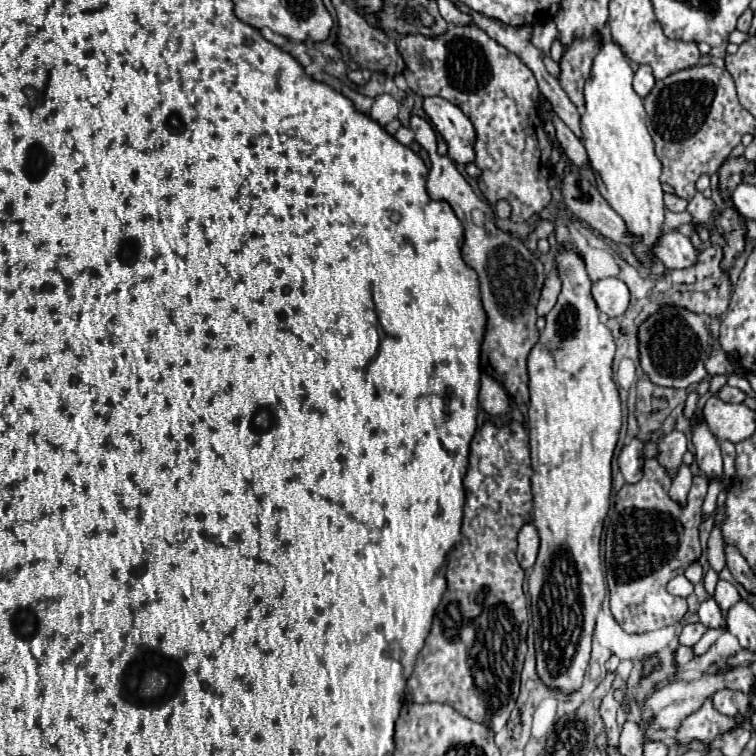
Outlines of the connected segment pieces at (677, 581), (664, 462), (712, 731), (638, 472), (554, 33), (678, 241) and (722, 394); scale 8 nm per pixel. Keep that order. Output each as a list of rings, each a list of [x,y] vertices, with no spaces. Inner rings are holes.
[[[678,575],[668,583],[668,593],[678,597],[688,597],[692,591],[694,591],[694,585],[684,575]]]
[[[676,429],[668,435],[664,435],[658,443],[658,463],[666,469],[666,473],[672,479],[678,475],[678,469],[682,465],[682,457],[688,451],[686,445],[688,445],[686,435],[682,431],[676,431]]]
[[[708,699],[696,713],[686,717],[678,725],[674,741],[678,747],[688,747],[690,743],[696,741],[708,745],[716,735],[734,729],[734,725],[736,725],[736,717],[726,717],[718,713],[712,705],[712,699]]]
[[[632,439],[630,445],[626,445],[618,457],[618,467],[628,485],[634,485],[642,479],[642,465],[644,465],[644,455],[642,455],[642,441]]]
[[[544,21],[544,23],[536,23],[536,25],[534,25],[532,43],[534,43],[540,51],[548,53],[548,51],[550,51],[550,45],[552,45],[552,41],[554,41],[556,37],[558,37],[558,29],[556,29],[554,21]]]
[[[680,231],[662,233],[658,245],[654,247],[654,255],[668,267],[668,269],[686,269],[698,263],[698,251],[692,245],[690,237],[682,235]]]
[[[724,385],[716,395],[718,395],[722,401],[726,401],[726,403],[742,403],[742,401],[746,399],[746,395],[744,395],[740,389],[730,387],[730,385]]]

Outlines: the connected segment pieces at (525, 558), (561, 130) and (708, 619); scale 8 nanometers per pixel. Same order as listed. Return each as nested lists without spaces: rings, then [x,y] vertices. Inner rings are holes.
[[[526,523],[520,529],[520,535],[518,535],[518,551],[516,551],[516,557],[518,557],[518,563],[520,563],[522,569],[530,569],[536,563],[538,545],[540,545],[540,539],[538,539],[536,527],[532,523]]]
[[[548,111],[548,119],[552,121],[552,125],[556,129],[556,139],[558,139],[560,147],[566,151],[568,159],[578,167],[586,167],[588,165],[588,155],[586,155],[586,149],[584,149],[582,141],[568,129],[568,125],[554,111]]]
[[[706,599],[700,605],[698,617],[706,629],[726,629],[726,619],[722,615],[722,609],[718,607],[718,603],[714,599]]]

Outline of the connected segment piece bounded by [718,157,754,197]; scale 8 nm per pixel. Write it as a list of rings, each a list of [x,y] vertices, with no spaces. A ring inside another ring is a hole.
[[[738,157],[738,159],[734,159],[734,161],[726,159],[724,165],[720,167],[720,171],[718,171],[718,173],[720,173],[720,187],[722,187],[722,193],[724,193],[726,197],[730,197],[732,189],[734,189],[738,183],[742,183],[742,179],[740,179],[740,173],[742,173],[742,171],[754,173],[754,163],[746,161],[744,157]]]

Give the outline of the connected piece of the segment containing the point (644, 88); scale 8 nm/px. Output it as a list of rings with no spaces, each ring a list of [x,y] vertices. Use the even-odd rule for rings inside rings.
[[[640,65],[640,69],[636,71],[634,75],[634,91],[640,95],[640,97],[646,97],[654,87],[654,75],[652,75],[652,69],[648,65]]]

